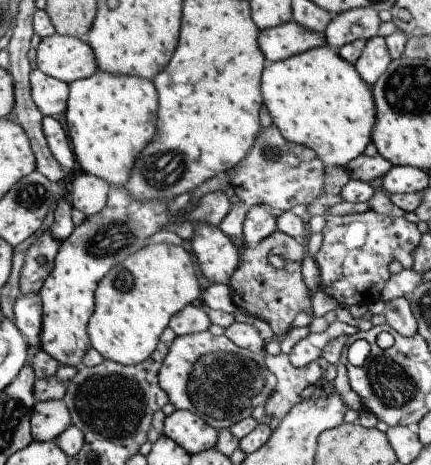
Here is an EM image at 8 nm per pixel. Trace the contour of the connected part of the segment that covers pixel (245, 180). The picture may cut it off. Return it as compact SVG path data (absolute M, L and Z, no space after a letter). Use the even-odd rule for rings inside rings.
M272 123L262 129L250 153L240 161L238 167L228 171L232 175L230 185L235 189L241 204L231 209L219 227L239 247L248 247L248 243L243 241L243 232L250 207L262 203L288 212L296 205L305 204L308 207L323 193L327 166L319 158L310 162L301 161L289 143L280 128Z

